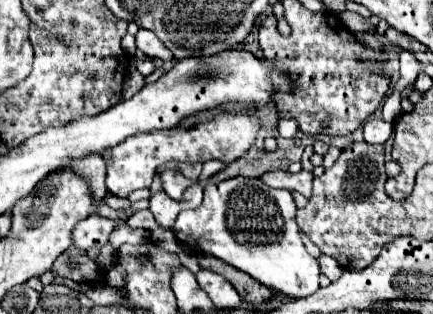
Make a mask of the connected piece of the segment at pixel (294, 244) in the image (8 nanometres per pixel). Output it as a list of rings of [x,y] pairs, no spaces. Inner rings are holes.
[[[234,177],[204,187],[204,201],[194,211],[184,211],[172,225],[182,245],[196,253],[210,253],[248,273],[272,291],[290,297],[308,297],[318,289],[320,267],[308,255],[296,225],[296,205],[290,191],[272,189],[260,179]]]

